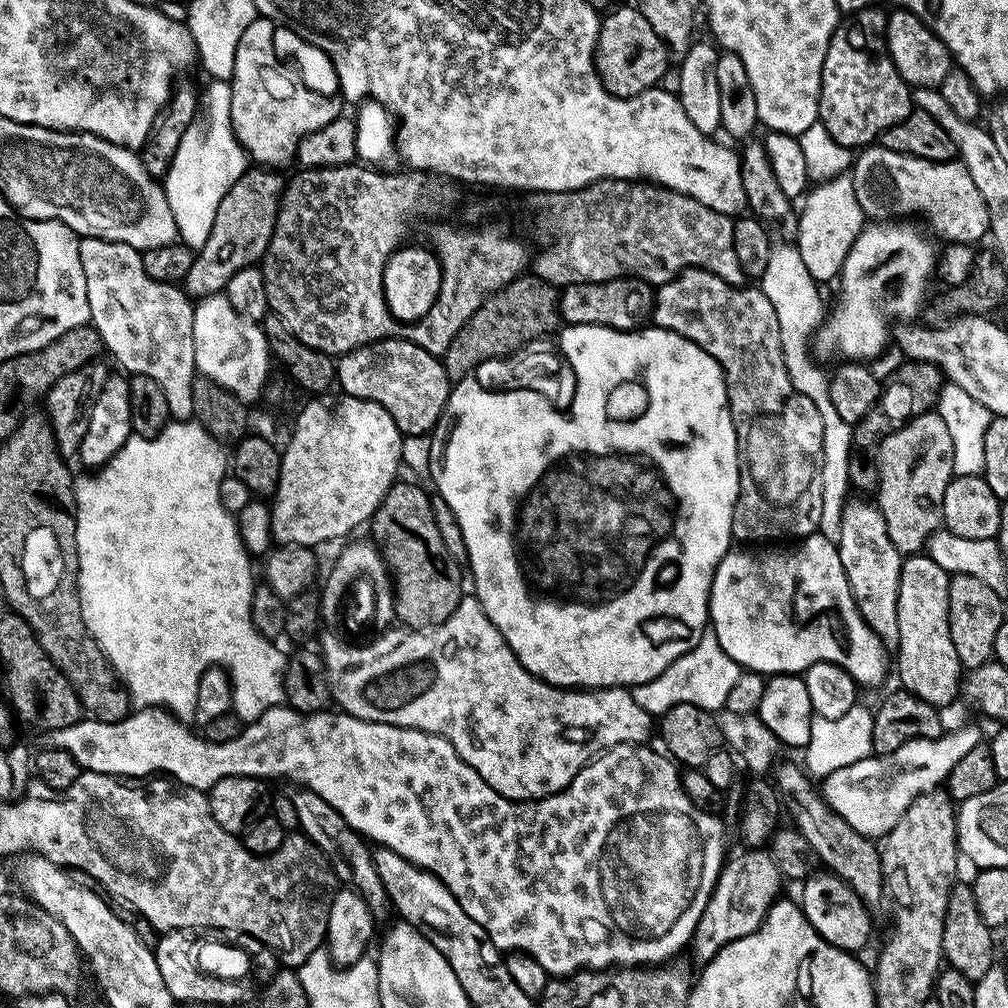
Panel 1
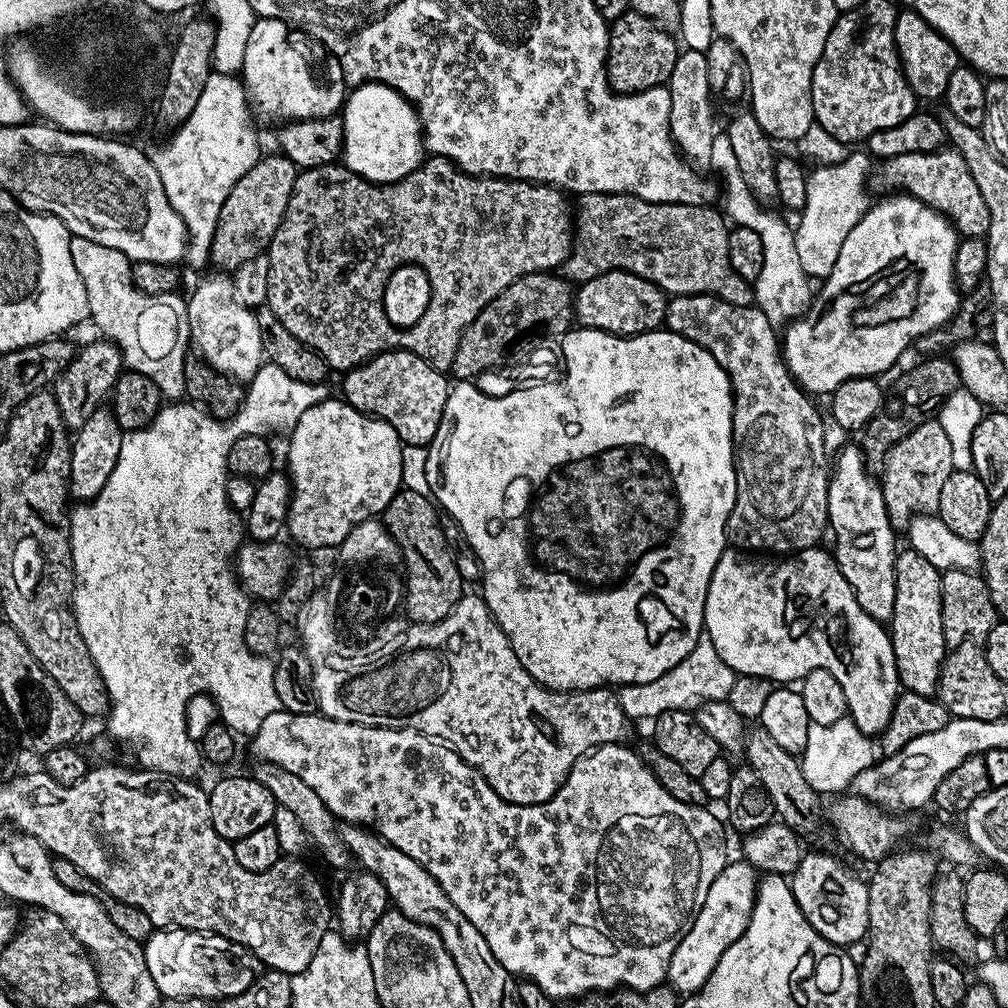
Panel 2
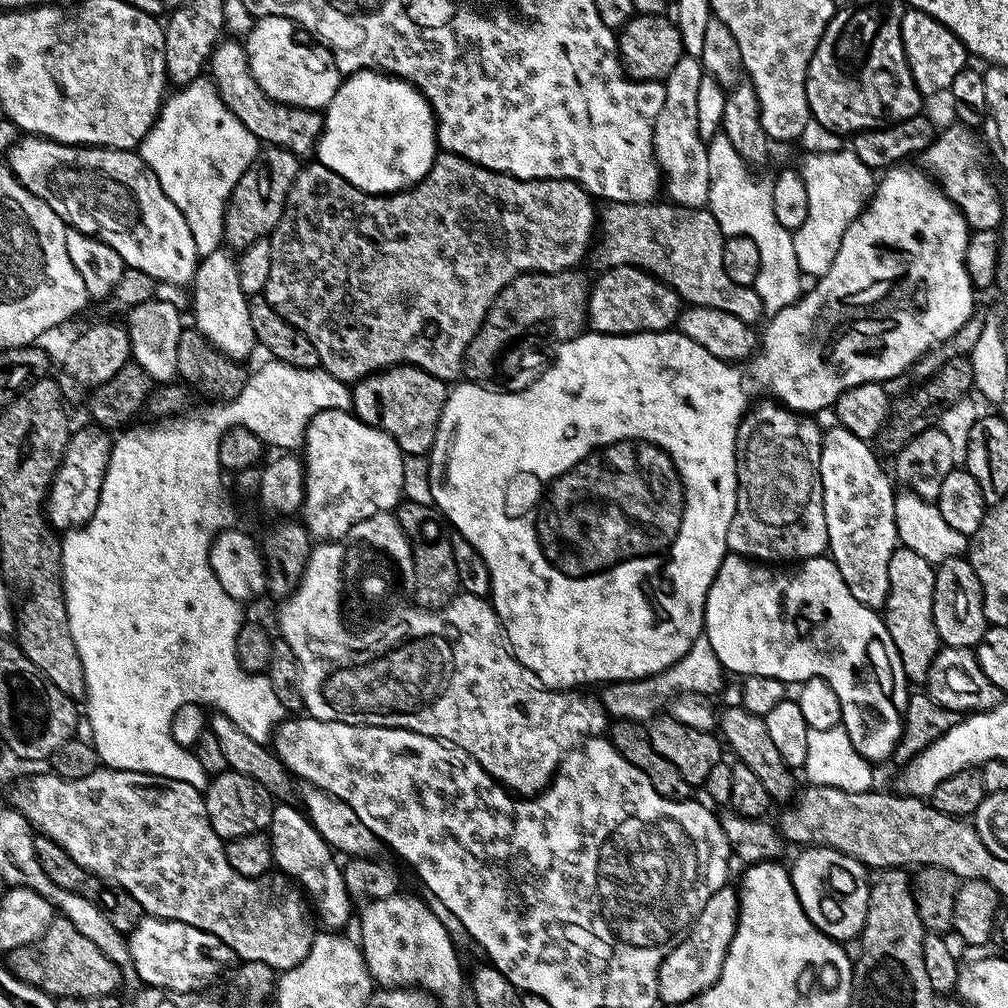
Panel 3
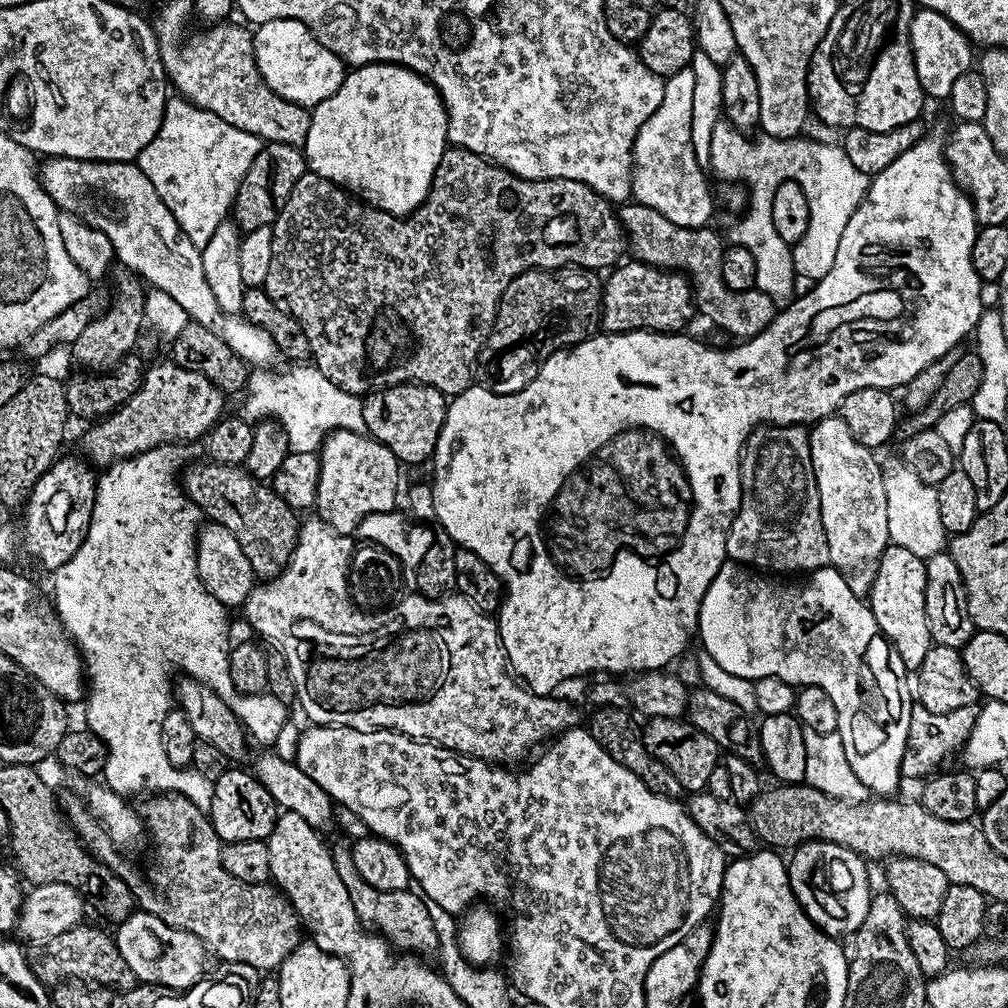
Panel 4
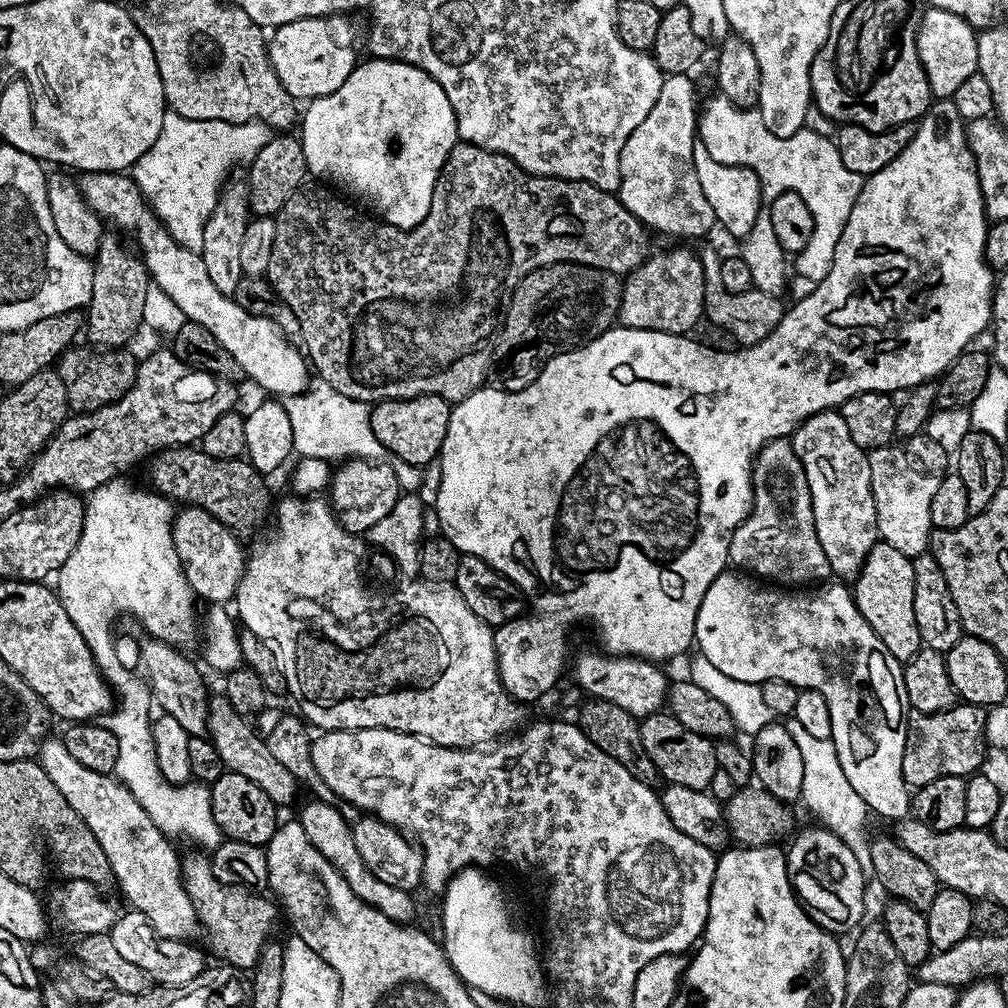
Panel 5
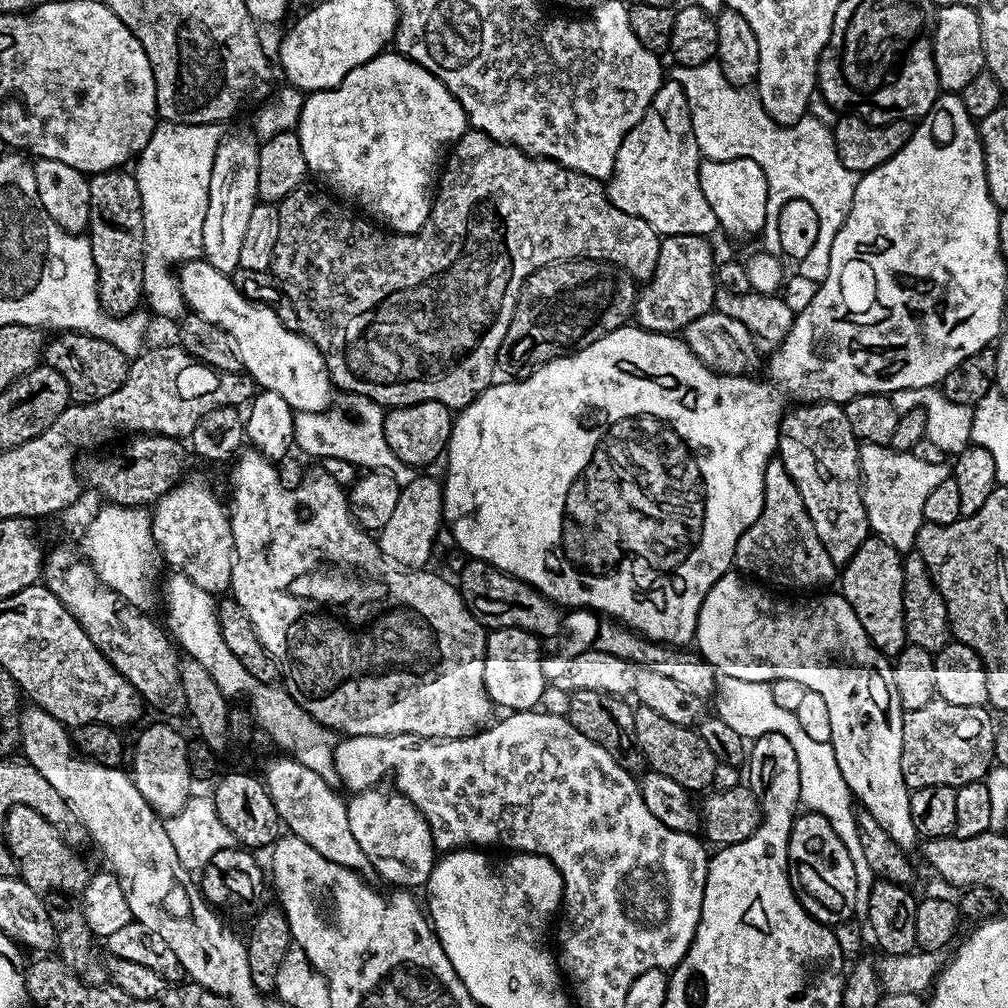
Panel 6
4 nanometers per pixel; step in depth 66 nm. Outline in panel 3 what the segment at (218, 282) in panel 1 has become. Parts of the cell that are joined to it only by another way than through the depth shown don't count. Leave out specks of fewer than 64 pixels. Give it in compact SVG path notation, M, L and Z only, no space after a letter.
M268 146L257 152L254 162L246 170L246 174L242 174L242 178L238 178L228 199L228 208L224 211L224 244L229 249L243 250L249 248L255 240L271 237L282 218L282 210L286 206L286 198L290 194L290 186L301 167L301 157L295 156L293 152L285 148Z

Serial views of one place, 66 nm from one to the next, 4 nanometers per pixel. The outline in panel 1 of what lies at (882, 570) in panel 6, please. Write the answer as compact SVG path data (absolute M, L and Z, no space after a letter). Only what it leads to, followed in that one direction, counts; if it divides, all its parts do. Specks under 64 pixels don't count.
M908 554L903 557L900 565L900 577L898 578L898 642L894 649L896 655L896 672L900 675L903 691L913 692L918 698L922 698L928 704L932 704L938 710L943 709L943 704L951 702L962 688L962 665L958 658L958 650L954 650L954 638L950 638L950 574L946 570L942 570L942 566L938 566L938 562L934 562L934 558L930 558L927 554Z

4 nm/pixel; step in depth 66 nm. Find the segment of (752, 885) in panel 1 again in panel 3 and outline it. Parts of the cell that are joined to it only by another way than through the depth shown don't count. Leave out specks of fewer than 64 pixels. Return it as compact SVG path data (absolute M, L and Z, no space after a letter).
M732 886L719 888L702 906L702 914L693 922L688 936L666 954L658 970L658 1000L663 1004L682 1006L688 1000L705 992L720 976L724 965L724 955L728 953L730 942L736 933L736 917L740 914L740 897Z

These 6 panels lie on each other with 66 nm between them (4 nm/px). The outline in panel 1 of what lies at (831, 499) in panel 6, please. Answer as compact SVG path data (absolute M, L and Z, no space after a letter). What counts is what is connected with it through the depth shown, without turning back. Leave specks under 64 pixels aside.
M856 498L860 500L849 499L844 506L844 513L842 514L842 534L838 541L838 547L840 549L840 557L842 558L842 566L846 570L846 578L850 582L850 590L852 591L852 597L854 602L858 606L858 610L862 614L862 618L866 622L866 626L870 626L870 630L873 635L880 639L881 644L884 645L885 649L895 649L896 643L898 642L898 578L900 577L900 565L902 563L902 554L894 546L894 542L890 542L890 534L886 534L886 522L882 518L879 508L876 507L875 503L866 501L864 498Z

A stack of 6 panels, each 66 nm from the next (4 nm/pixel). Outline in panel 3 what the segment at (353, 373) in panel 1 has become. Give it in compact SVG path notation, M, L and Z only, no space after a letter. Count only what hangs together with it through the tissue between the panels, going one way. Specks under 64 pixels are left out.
M398 364L375 372L364 380L355 381L351 389L351 411L362 422L390 434L390 438L398 442L400 451L409 457L423 457L431 453L438 422L450 391L445 381L434 378L434 374L426 374L426 370L421 368Z

